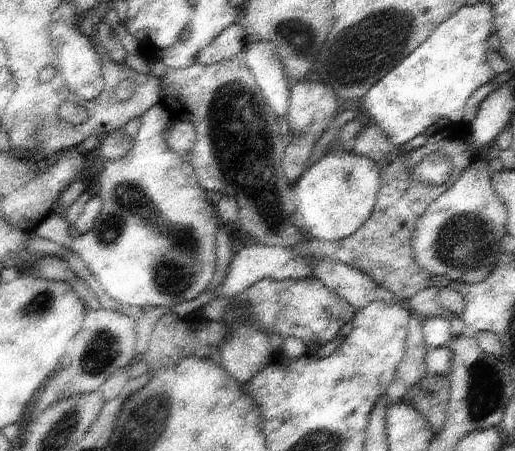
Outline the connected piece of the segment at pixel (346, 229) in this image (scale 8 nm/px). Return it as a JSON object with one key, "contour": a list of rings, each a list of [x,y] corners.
{"contour":[[[332,150],[326,152],[314,166],[298,178],[294,186],[296,212],[300,212],[300,228],[306,238],[338,242],[362,228],[362,224],[374,212],[374,204],[380,192],[380,168],[368,158],[354,152]]]}

